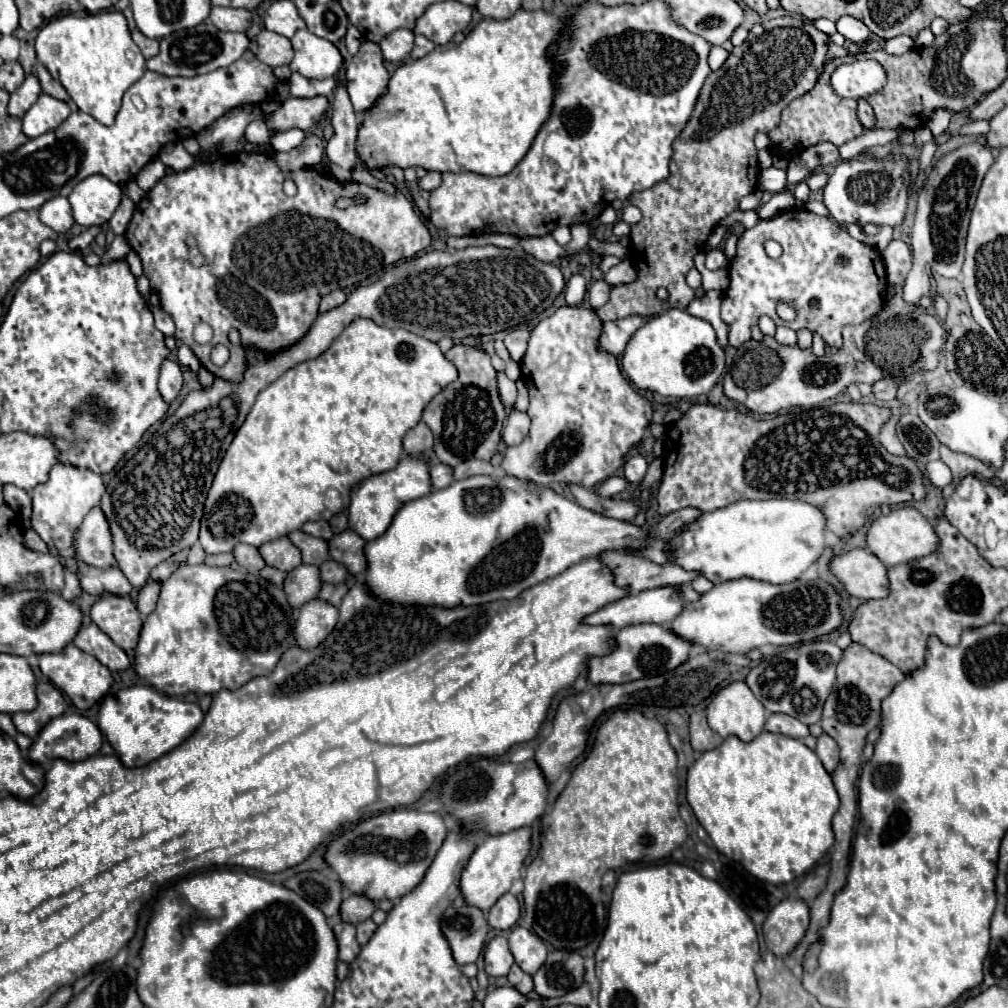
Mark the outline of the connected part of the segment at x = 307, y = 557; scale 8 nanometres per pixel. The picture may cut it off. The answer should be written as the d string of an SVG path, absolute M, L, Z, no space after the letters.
M303 531L291 533L289 539L301 549L301 553L303 553L303 563L321 565L323 561L329 559L329 545L327 545L325 539L307 535L307 533L303 533Z

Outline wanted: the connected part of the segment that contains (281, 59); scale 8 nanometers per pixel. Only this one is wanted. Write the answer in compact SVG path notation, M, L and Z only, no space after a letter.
M263 29L257 35L257 59L263 61L269 67L289 65L293 59L293 47L291 41L283 35L277 35L273 31Z

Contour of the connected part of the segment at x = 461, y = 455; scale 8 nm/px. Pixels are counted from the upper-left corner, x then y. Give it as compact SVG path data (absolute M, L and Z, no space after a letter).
M453 345L445 357L457 367L457 381L449 383L439 395L435 395L423 411L423 421L435 435L435 455L445 465L459 465L465 459L489 461L497 453L501 441L501 427L505 421L505 407L497 393L497 373L491 365L491 357L475 347Z

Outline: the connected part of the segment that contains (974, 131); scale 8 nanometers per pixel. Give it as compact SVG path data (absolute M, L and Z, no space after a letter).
M978 120L962 126L959 135L986 135L989 130L990 126L988 121Z

